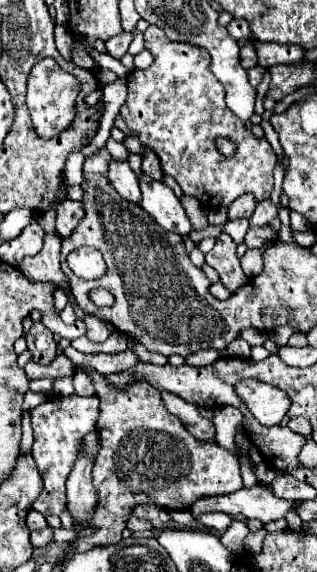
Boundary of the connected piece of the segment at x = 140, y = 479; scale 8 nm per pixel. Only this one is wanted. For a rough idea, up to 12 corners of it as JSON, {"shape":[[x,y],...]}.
{"shape":[[146,382],[100,400],[98,508],[76,552],[116,544],[132,506],[188,510],[242,488]]}

